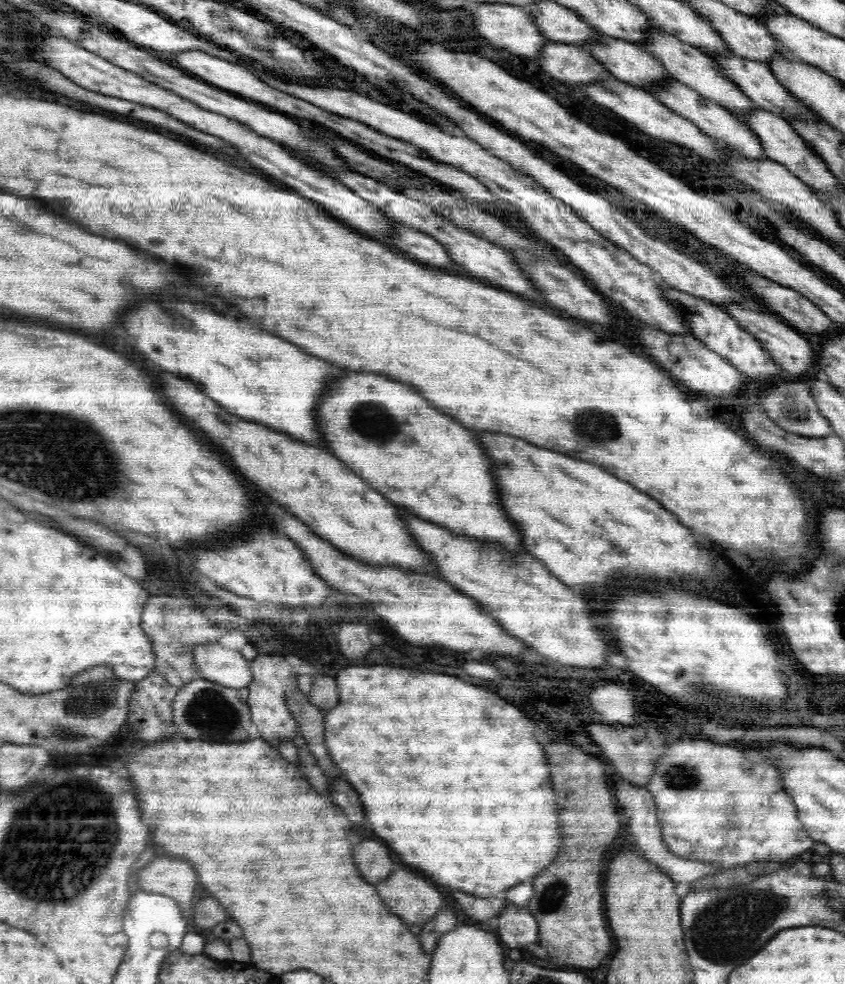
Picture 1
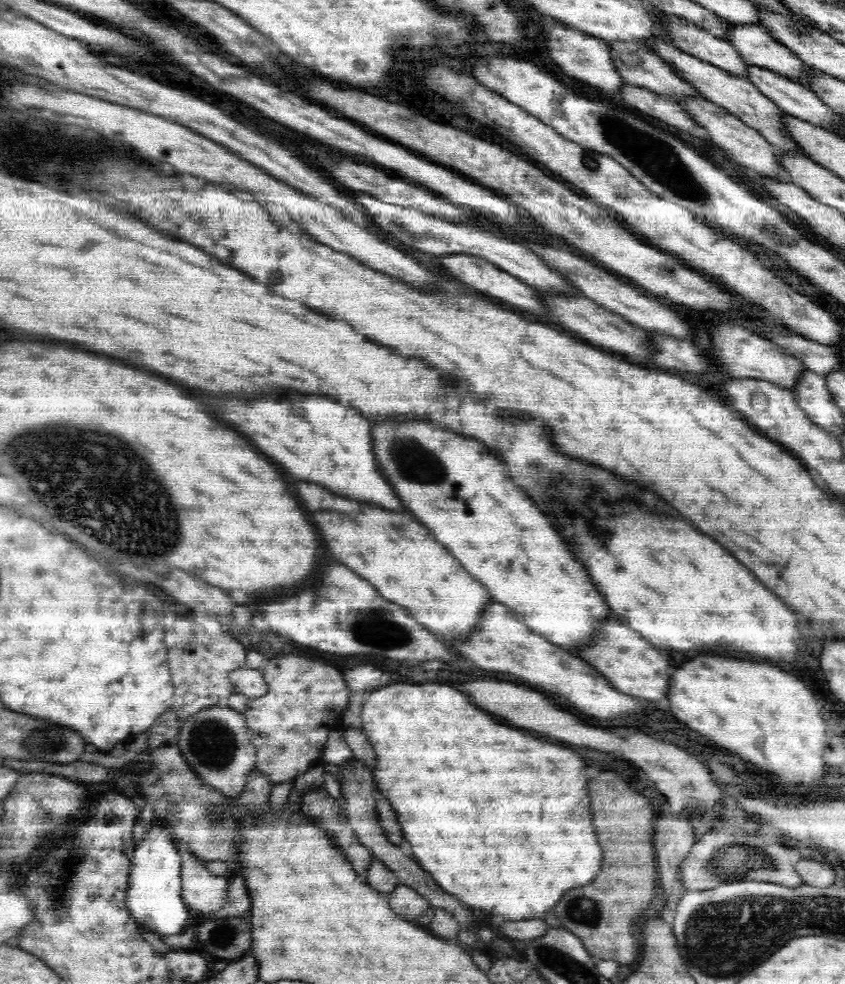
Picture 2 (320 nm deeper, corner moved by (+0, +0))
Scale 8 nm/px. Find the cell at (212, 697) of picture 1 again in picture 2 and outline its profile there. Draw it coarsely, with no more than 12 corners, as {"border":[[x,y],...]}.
{"border":[[210,706],[177,740],[197,778],[244,792],[257,749],[243,713]]}

